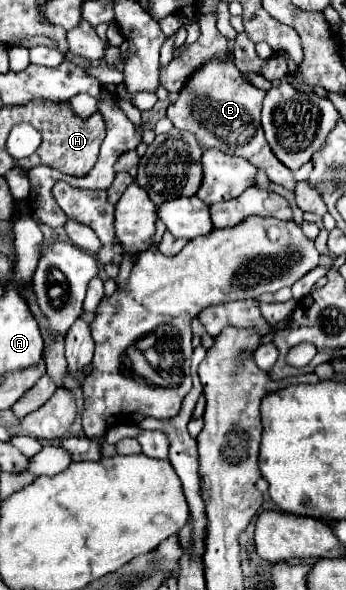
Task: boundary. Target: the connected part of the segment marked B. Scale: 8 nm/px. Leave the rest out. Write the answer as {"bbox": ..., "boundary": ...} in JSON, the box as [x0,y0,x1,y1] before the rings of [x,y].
{"bbox":[167,59,295,191],"boundary":[[[209,59],[189,75],[183,89],[179,91],[177,101],[167,107],[167,117],[177,129],[195,133],[201,149],[217,147],[231,155],[245,157],[255,167],[263,169],[273,183],[295,191],[293,173],[283,167],[279,159],[275,159],[271,147],[267,147],[267,139],[263,139],[263,127],[259,123],[263,95],[265,91],[243,81],[233,59]]]}

